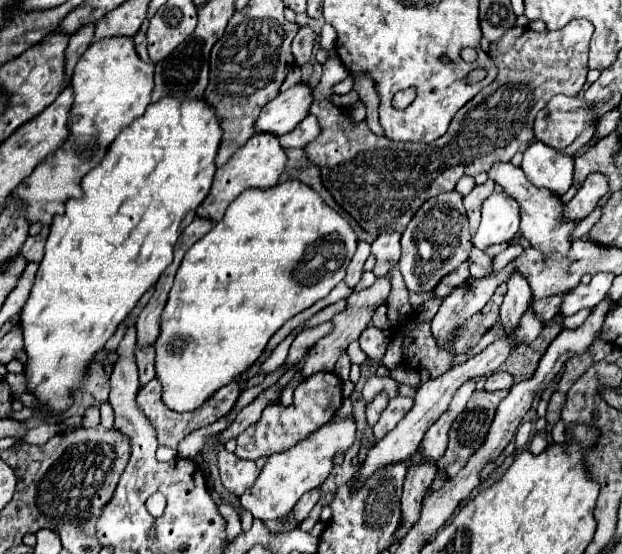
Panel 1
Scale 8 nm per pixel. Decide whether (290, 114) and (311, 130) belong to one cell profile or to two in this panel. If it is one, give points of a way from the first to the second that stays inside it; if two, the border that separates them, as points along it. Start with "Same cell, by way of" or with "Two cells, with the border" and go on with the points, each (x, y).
Two cells, with the border (278, 138), (293, 131), (309, 114)

